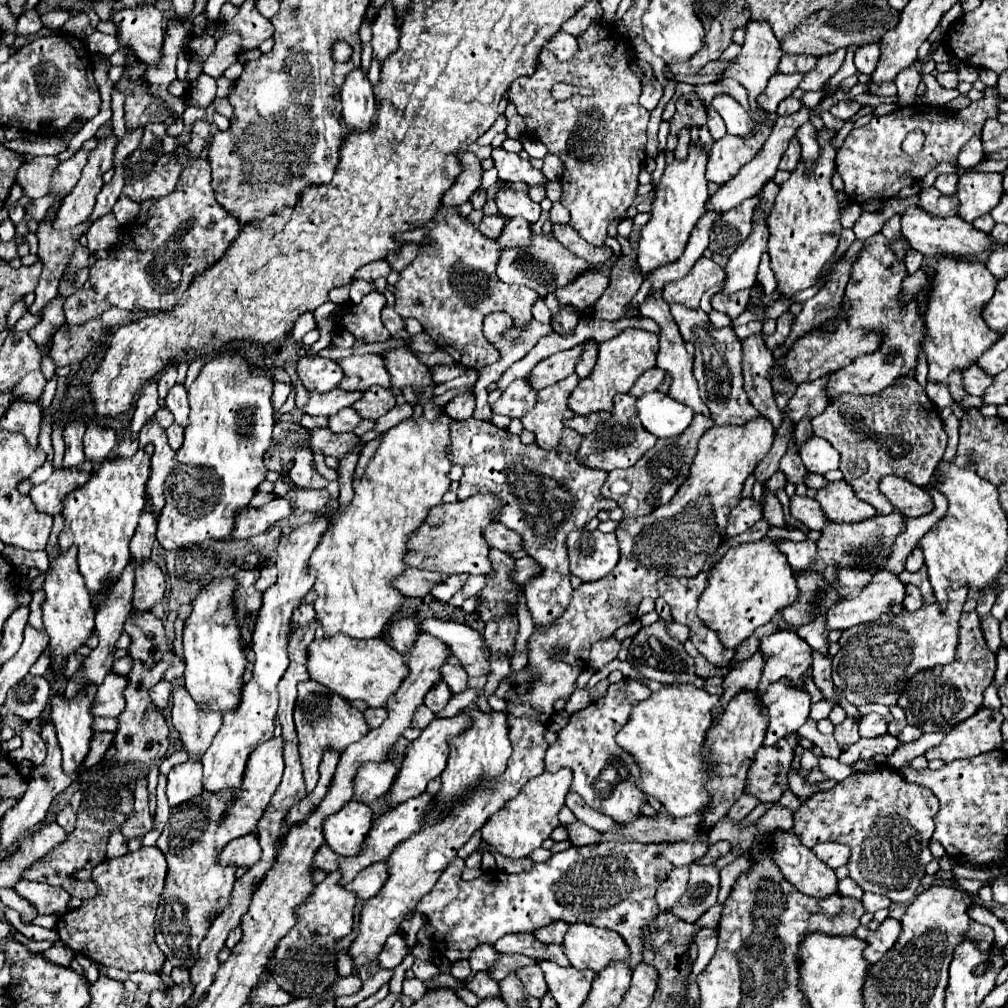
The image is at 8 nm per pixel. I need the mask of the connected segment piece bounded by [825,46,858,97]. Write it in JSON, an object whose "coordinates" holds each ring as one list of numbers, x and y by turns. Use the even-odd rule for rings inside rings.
{"coordinates":[[849,46,847,47,847,54,843,65,841,66,840,70,835,74,835,76,831,77,825,86,825,92,831,92,828,94,829,97,833,95,838,87,838,83,841,83,845,80,848,76,852,76,856,74,856,67,854,65,854,54,858,47]]}

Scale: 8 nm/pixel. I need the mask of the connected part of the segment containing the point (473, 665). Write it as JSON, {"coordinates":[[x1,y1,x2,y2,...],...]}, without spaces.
{"coordinates":[[427,619,421,623,421,631,431,633,439,637,441,641,447,641,451,645,453,655,463,661,463,667,467,669,469,677,489,677,491,675,491,663,485,657,485,641,479,631,455,623,455,621,443,621,443,619]]}

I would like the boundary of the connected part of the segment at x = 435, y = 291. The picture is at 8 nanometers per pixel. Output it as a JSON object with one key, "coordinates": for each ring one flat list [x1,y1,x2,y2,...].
{"coordinates":[[441,205,435,219,439,223,423,237,421,253,405,271,401,271,401,279,395,285,395,311,403,319,417,319,425,333,457,363,481,371,485,365,499,359,497,347,483,335,483,319,497,311,509,313,515,327,507,331,505,337,511,337,513,331,523,331,523,327,531,323,531,307,541,299,539,293,529,287,501,283,495,273,501,251,530,244,531,229,523,217,511,217,505,231,495,241,483,237,479,229,463,219,455,209,443,209]]}

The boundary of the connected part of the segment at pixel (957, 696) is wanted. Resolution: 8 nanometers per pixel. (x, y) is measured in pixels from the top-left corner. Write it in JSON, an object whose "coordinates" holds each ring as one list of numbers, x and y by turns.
{"coordinates":[[975,611,961,615,959,631,959,657,951,665,937,665,935,669,925,669,903,689,897,705,907,711,907,723,921,727,925,733,937,731,941,727,953,727,967,717,971,717,983,701,983,691,993,683,995,675,995,653,987,649,985,637,981,633,981,623]]}

